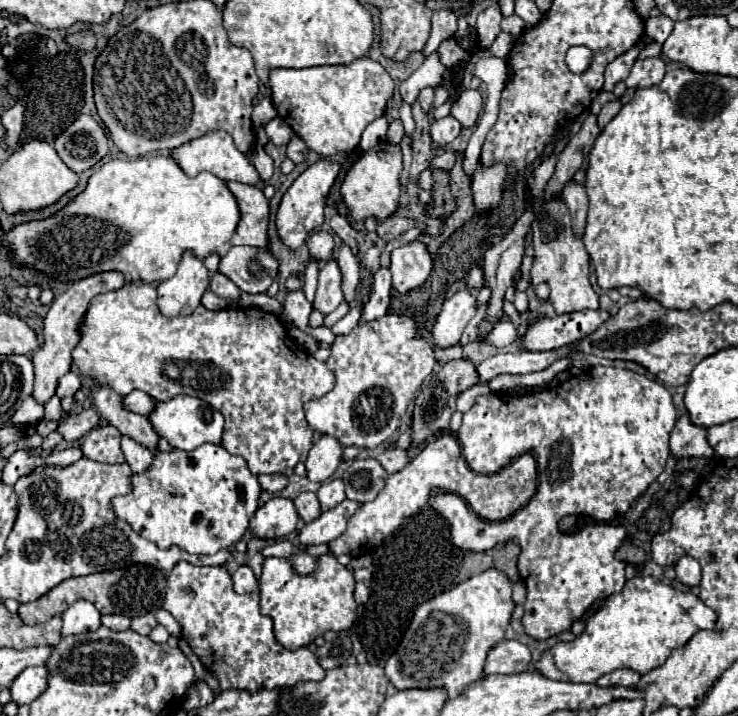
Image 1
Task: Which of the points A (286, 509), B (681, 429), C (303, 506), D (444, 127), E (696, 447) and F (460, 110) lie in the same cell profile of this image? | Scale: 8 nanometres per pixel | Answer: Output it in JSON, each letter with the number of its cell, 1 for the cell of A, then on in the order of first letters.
{"A":1,"B":2,"C":3,"D":4,"E":2,"F":5}

